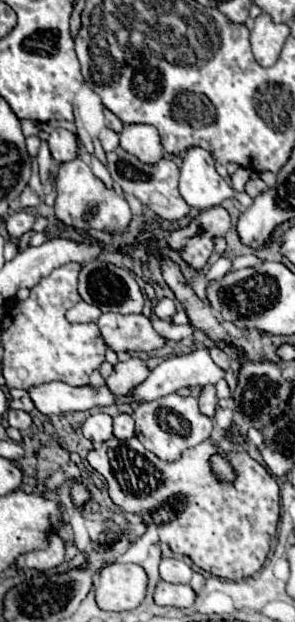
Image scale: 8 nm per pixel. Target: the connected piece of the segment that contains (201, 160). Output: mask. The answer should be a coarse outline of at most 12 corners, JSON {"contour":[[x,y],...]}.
{"contour":[[202,147],[186,151],[180,195],[190,207],[210,209],[224,199],[253,199],[237,192]]}

